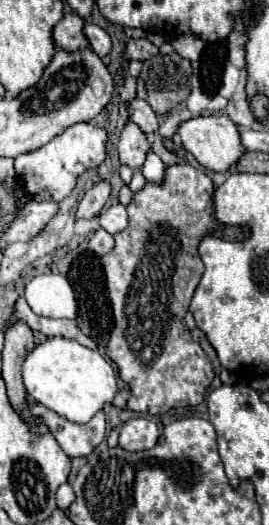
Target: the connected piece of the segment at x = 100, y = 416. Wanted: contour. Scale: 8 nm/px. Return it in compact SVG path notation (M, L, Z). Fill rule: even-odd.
M28 401L26 407L34 417L44 415L44 421L48 423L48 427L50 427L52 435L56 437L58 445L70 457L86 457L86 455L90 455L92 449L96 445L100 445L100 441L104 439L104 431L106 431L104 411L96 413L92 417L92 421L88 421L86 425L78 425L78 423L70 423L68 419L56 415L54 411L48 411L40 403Z

